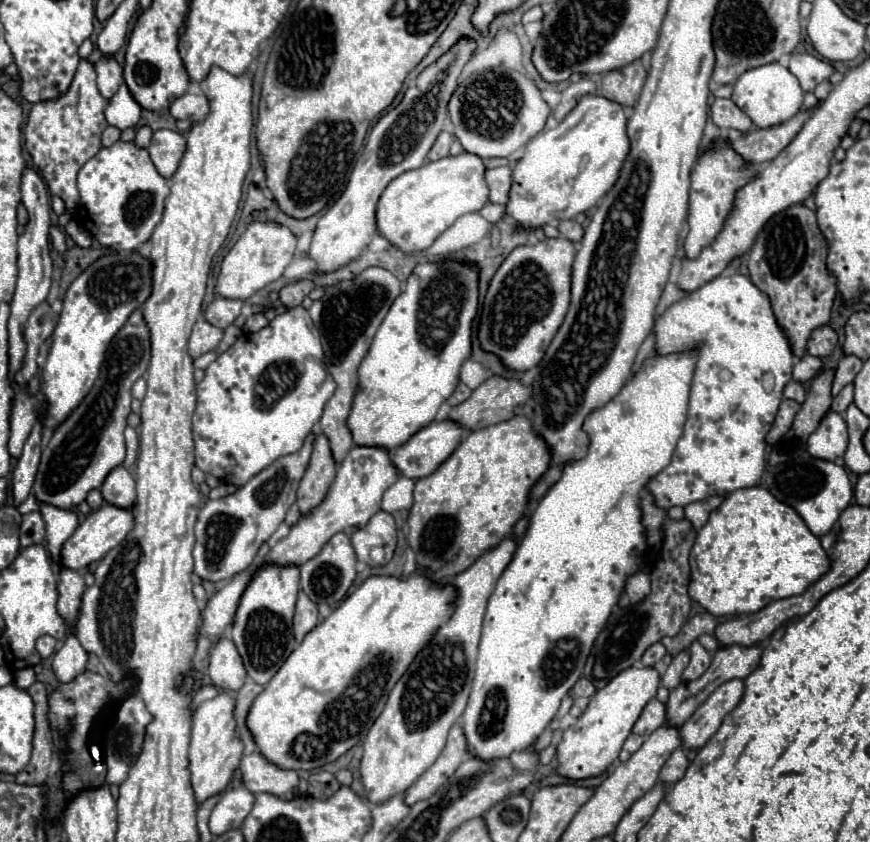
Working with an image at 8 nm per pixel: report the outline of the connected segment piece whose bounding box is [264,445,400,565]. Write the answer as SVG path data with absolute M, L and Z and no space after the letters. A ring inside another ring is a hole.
M354 445L342 465L336 471L336 479L328 491L328 497L312 511L308 517L302 517L276 547L264 559L266 563L276 565L302 565L312 559L324 547L324 541L334 533L354 533L360 525L366 525L374 513L380 511L380 501L384 491L398 481L400 473L394 467L388 449L384 447L362 447Z

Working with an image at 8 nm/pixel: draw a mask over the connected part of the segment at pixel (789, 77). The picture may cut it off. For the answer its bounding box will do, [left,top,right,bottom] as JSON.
[732,63,804,129]

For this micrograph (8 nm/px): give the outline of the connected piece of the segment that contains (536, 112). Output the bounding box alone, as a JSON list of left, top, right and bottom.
[448,67,550,157]

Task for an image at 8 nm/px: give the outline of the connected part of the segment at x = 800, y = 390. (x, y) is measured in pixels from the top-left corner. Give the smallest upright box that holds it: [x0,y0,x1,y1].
[784,381,806,403]

